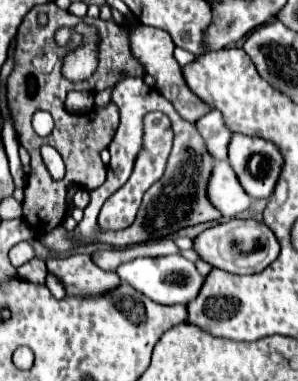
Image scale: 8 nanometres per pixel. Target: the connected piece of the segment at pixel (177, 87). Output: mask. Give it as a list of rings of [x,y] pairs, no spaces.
[[[140,24],[130,35],[130,49],[132,49],[134,57],[144,65],[146,73],[154,77],[154,81],[156,81],[154,87],[160,91],[160,95],[164,95],[174,105],[174,109],[178,111],[178,115],[182,119],[194,123],[194,121],[198,121],[200,117],[204,117],[210,111],[210,107],[204,101],[200,101],[198,97],[194,97],[194,93],[184,83],[184,77],[180,73],[180,65],[172,55],[174,43],[172,43],[172,39],[170,39],[170,35],[166,31]]]

